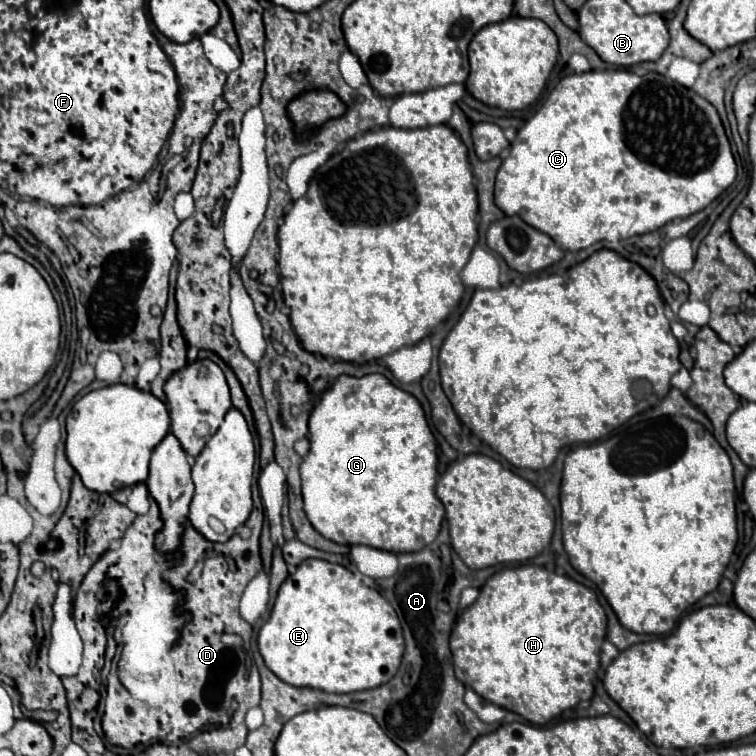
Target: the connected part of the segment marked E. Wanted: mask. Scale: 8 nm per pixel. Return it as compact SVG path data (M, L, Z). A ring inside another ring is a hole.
M310 558L304 560L296 572L290 574L280 586L270 618L260 628L258 650L264 658L264 664L276 676L282 676L282 680L288 684L346 694L376 688L388 682L400 666L404 654L404 638L400 620L382 594L378 594L374 588L368 588L344 566Z

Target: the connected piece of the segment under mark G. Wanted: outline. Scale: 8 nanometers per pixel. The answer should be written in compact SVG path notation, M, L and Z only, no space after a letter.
M366 374L362 378L356 376L338 376L338 380L326 388L326 392L322 392L322 400L314 406L314 412L310 414L308 420L308 440L310 440L310 452L304 458L304 462L300 464L301 492L303 498L303 510L310 520L310 524L328 540L334 540L338 544L366 544L372 548L380 548L380 550L388 550L388 552L418 552L424 546L428 546L430 542L434 542L434 538L440 532L442 520L444 520L444 504L438 500L436 496L436 476L438 476L438 454L436 454L436 440L434 434L426 422L426 414L420 406L420 402L416 400L416 396L412 396L410 392L394 386L384 374Z

